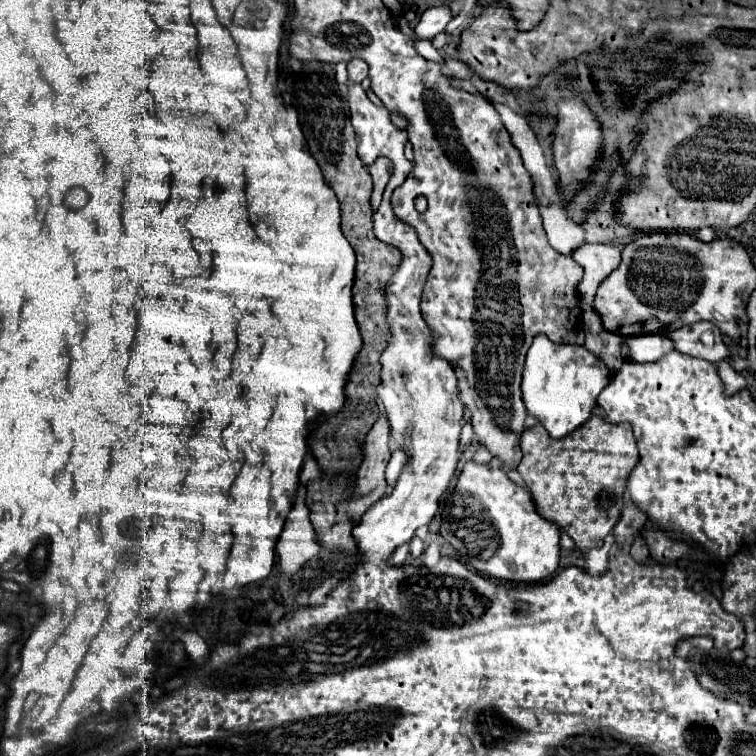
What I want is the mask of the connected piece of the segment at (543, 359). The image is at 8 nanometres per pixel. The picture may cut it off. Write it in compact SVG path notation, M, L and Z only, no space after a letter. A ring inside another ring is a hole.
M537 335L527 351L523 369L523 403L527 411L541 421L553 439L561 439L581 427L597 403L597 395L609 383L607 365L587 351L583 345L561 345L549 341L545 335Z

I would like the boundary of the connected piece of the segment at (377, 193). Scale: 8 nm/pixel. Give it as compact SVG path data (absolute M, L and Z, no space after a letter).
M381 157L377 159L373 165L369 165L369 173L373 177L373 195L371 195L371 209L375 211L381 203L381 197L383 197L383 189L389 181L389 175L393 171L393 165L389 163L389 159Z

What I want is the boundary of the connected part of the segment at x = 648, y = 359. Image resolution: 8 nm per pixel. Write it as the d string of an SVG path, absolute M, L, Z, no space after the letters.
M661 333L629 337L627 345L631 351L631 359L637 363L653 363L659 361L665 353L673 351L673 341L665 339L665 335Z

